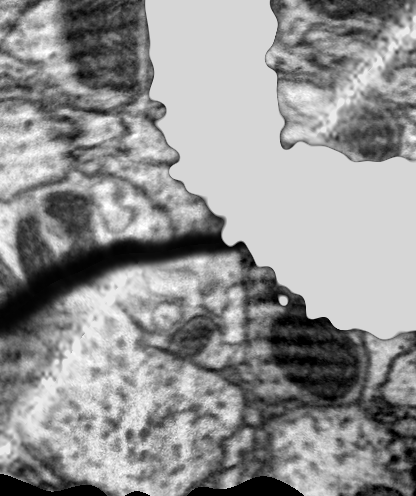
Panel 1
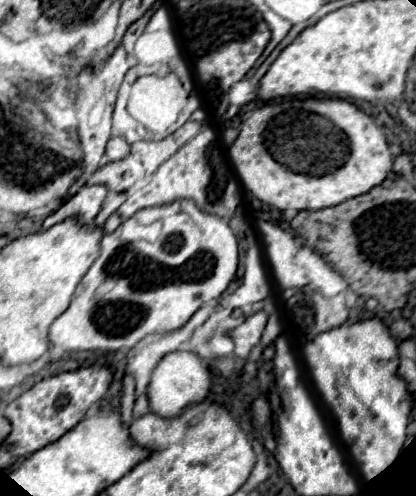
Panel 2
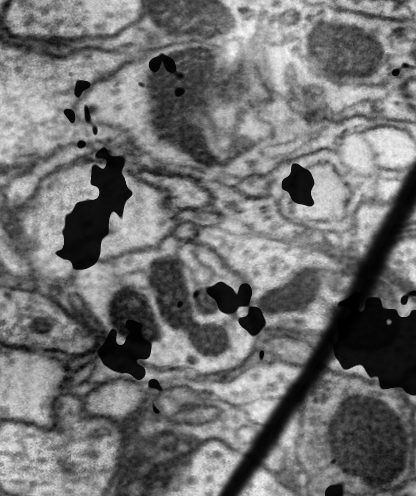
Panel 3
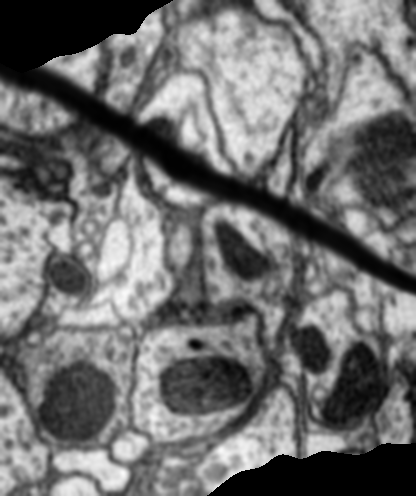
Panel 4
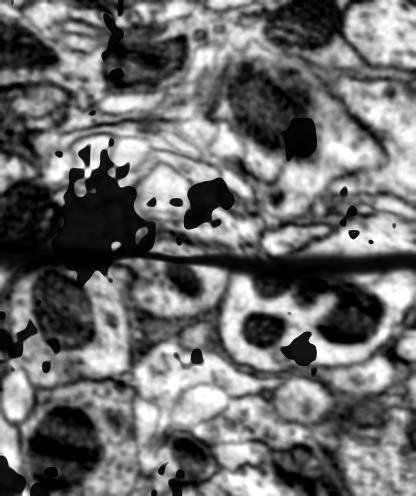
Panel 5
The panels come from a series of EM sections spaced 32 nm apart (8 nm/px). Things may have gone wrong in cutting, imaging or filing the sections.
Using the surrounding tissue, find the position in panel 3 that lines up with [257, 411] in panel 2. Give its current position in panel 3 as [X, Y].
[134, 466]

